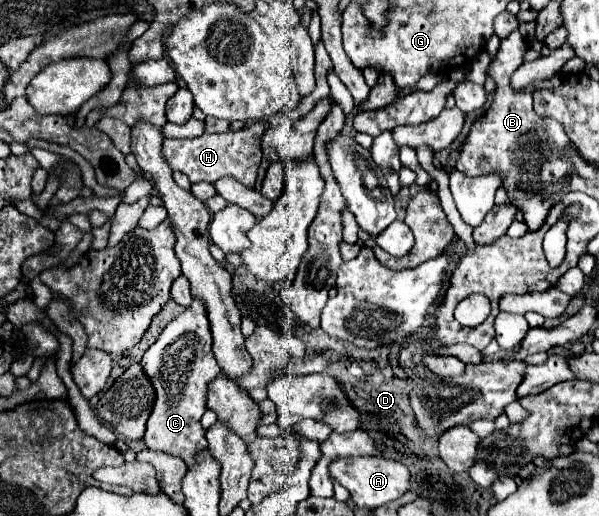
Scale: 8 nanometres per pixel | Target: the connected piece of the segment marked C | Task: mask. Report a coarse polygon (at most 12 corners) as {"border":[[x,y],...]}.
{"border":[[199,298],[141,364],[157,392],[143,440],[191,466],[221,374]]}

